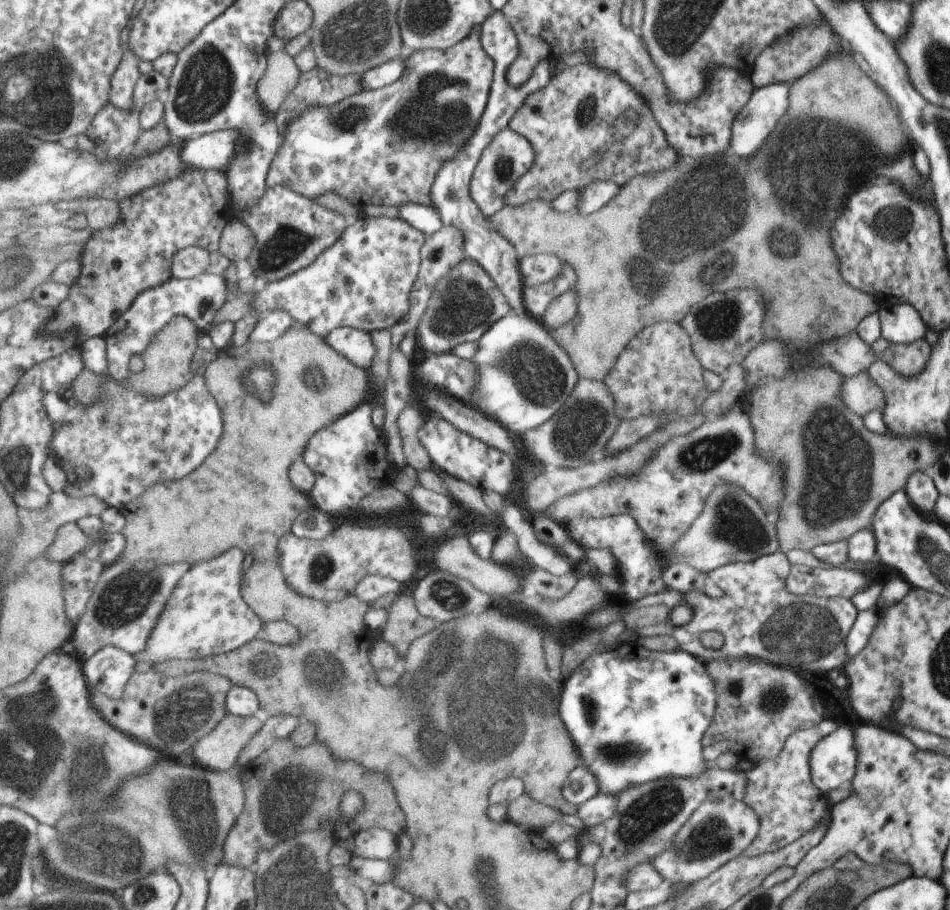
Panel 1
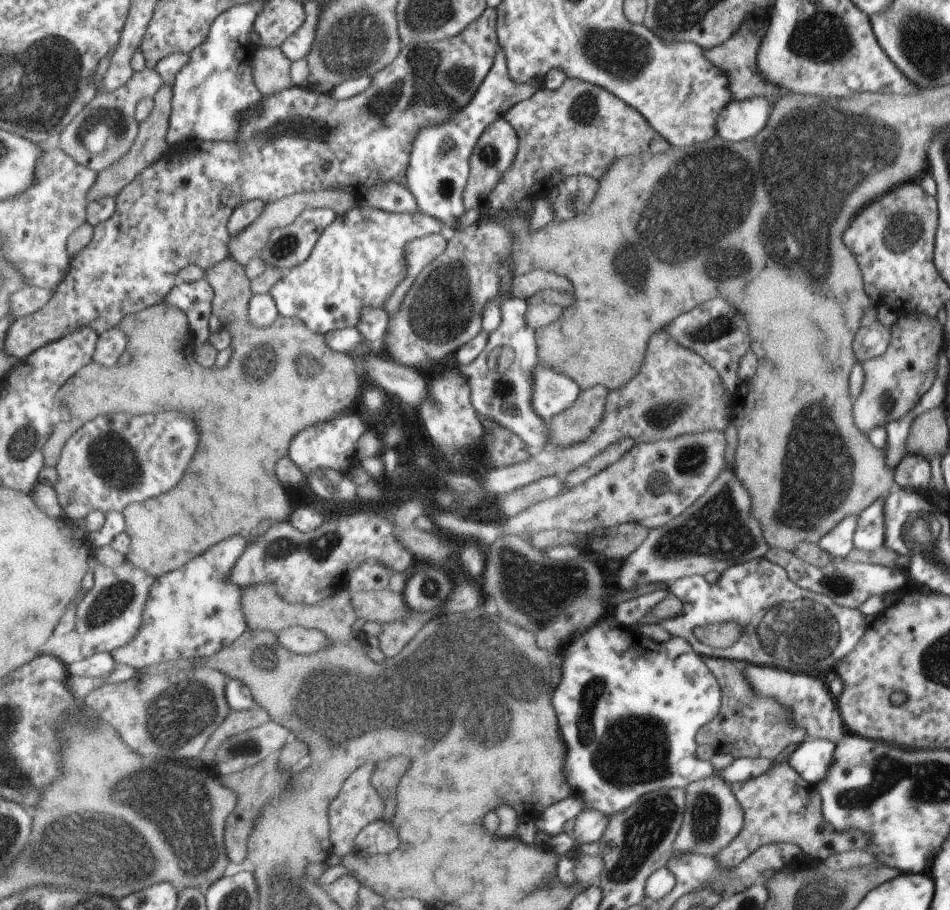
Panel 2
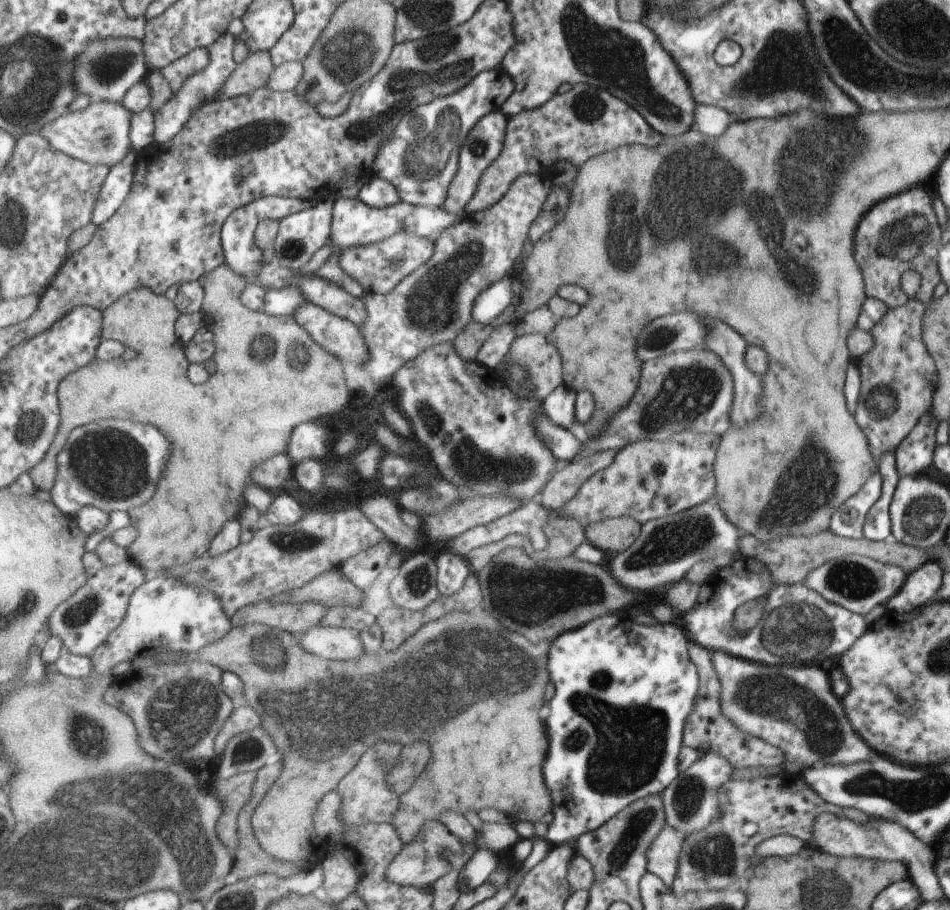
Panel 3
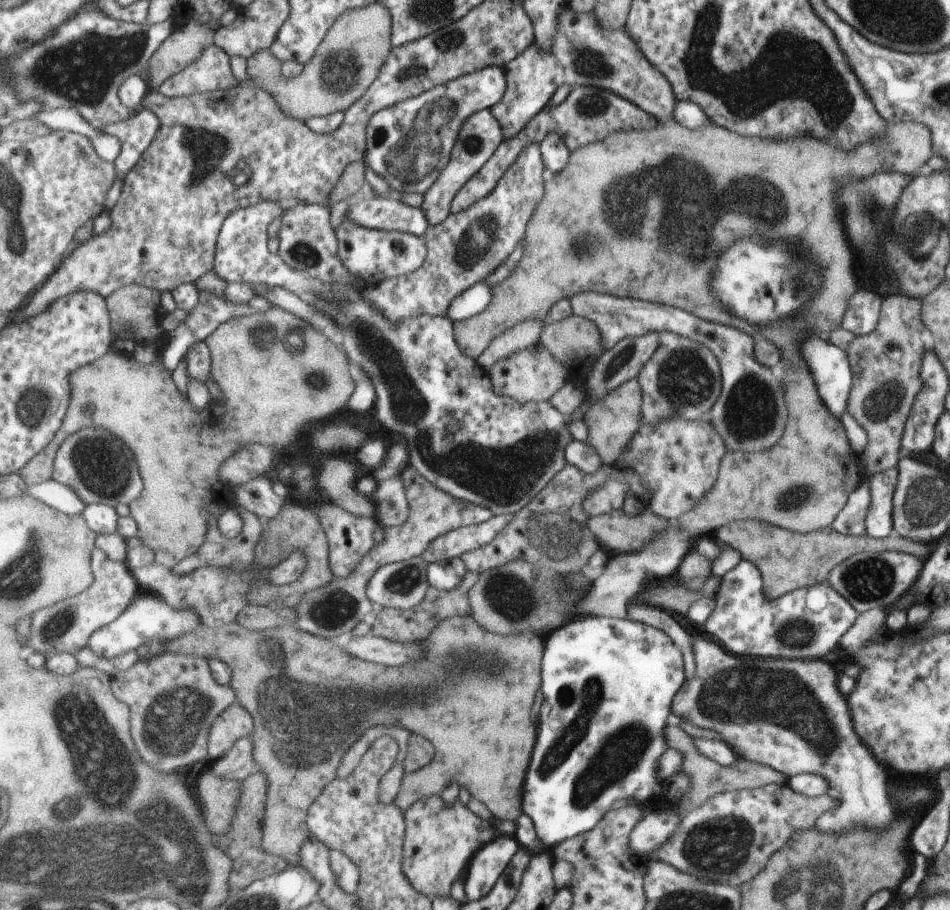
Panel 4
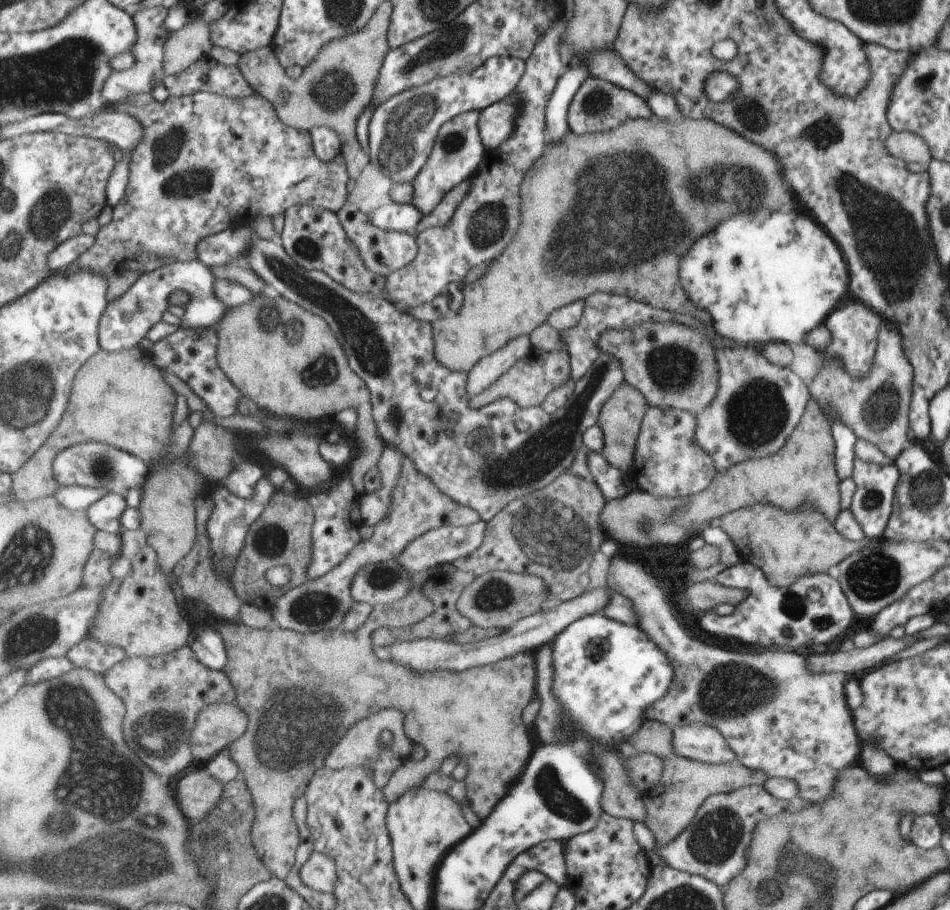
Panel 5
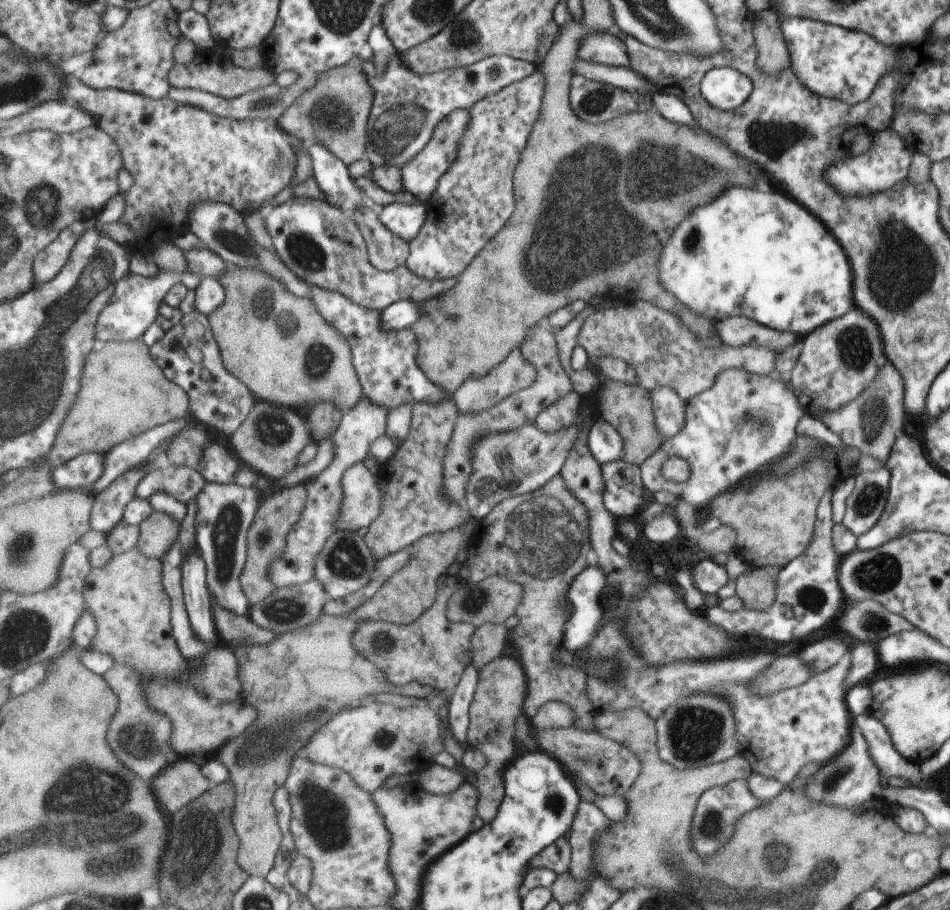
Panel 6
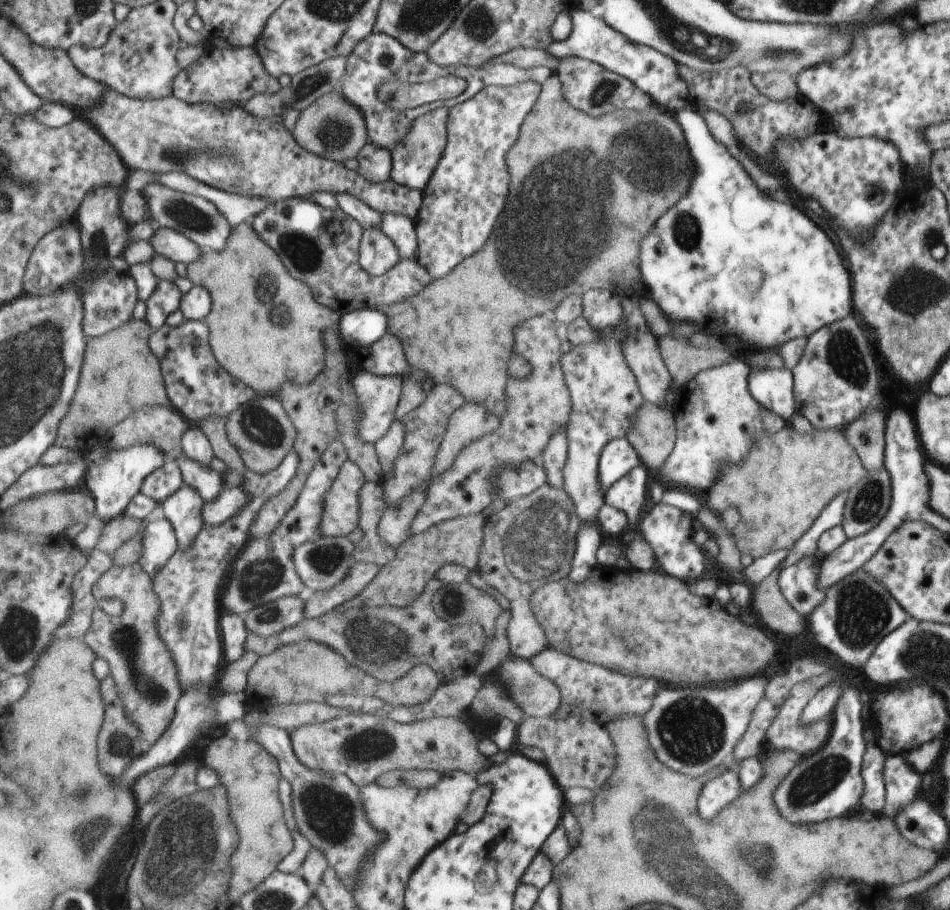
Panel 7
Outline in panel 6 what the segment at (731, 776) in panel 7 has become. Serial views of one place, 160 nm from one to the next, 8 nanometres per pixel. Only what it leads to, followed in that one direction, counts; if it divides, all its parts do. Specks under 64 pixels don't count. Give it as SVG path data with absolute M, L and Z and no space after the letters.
M730 780L724 785L704 790L697 799L690 822L694 851L702 856L702 860L711 855L728 840L735 822L743 818L745 813L759 807L761 803L763 802L750 792L746 780Z

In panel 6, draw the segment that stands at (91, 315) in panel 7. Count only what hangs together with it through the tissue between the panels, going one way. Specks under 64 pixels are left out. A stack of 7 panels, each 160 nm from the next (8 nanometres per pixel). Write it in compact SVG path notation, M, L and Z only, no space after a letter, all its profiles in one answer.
M188 270L187 273L176 273L171 271L159 271L152 278L147 278L135 274L127 273L122 283L119 283L117 292L109 299L107 306L101 311L96 324L96 336L103 342L126 341L141 339L145 334L145 330L151 326L151 322L155 322L157 314L159 314L159 304L163 303L168 292L172 290L176 284L183 283L187 289L196 290L201 282L201 277Z

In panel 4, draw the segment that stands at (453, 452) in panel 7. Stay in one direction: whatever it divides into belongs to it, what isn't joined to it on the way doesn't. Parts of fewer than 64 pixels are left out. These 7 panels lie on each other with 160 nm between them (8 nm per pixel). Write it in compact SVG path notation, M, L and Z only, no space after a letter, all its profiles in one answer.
M528 321L504 332L479 358L479 364L489 373L501 360L525 348L539 346L542 330L547 321Z

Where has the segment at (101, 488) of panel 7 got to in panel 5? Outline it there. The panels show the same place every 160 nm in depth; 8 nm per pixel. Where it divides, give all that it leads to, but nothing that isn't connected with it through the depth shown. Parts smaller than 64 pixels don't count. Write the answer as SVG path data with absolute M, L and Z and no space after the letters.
M109 492L88 508L88 515L99 531L120 535L123 531L122 516L126 508L125 493Z

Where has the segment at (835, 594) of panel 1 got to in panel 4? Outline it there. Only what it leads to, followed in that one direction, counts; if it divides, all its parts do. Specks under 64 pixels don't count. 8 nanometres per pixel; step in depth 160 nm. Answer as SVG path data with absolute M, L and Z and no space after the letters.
M861 551L835 564L823 582L835 589L857 612L872 608L889 610L916 581L923 562L919 557L906 552Z

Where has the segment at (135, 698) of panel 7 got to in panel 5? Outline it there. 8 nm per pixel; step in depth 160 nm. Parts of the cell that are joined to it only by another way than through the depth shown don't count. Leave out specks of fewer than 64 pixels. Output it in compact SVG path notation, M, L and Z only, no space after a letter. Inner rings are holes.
M143 548L131 560L132 572L126 577L117 577L104 588L104 600L100 604L99 615L92 624L89 636L105 646L121 647L127 657L153 657L156 654L168 654L178 651L188 644L192 634L192 622L182 614L168 576L162 571L153 548ZM211 703L199 714L190 735L193 756L197 757L201 765L206 765L215 755L229 749L237 739L240 739L248 731L247 724L249 716L236 703Z

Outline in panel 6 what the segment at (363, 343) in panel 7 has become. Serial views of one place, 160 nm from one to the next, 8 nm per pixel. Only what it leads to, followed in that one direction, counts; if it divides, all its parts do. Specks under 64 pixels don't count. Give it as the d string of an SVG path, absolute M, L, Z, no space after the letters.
M399 301L383 310L380 327L385 332L409 329L421 318L423 303L418 301Z

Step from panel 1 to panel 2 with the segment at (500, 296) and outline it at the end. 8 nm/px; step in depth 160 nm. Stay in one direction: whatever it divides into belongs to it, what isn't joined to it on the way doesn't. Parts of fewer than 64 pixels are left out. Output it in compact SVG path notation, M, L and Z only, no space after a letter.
M486 213L476 224L450 234L447 250L435 262L431 262L422 274L419 274L401 310L397 314L390 315L389 330L382 343L382 347L388 353L387 356L412 368L425 368L431 362L449 364L452 357L465 347L465 344L471 342L484 330L485 308L500 296L501 262L513 254L511 250L513 244L515 240L509 228L489 220Z

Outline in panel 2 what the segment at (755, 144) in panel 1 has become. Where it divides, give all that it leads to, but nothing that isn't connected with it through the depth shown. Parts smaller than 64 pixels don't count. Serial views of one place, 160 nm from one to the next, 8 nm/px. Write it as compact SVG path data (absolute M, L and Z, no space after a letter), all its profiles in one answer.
M755 96L748 100L731 100L717 116L717 135L729 142L739 142L755 136L771 114L773 98Z

